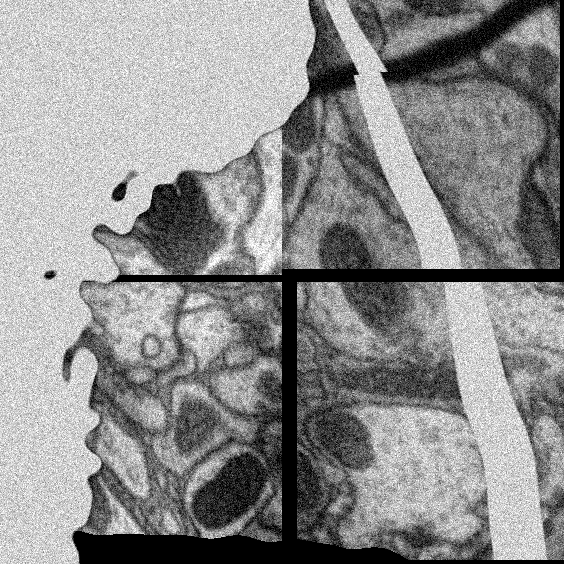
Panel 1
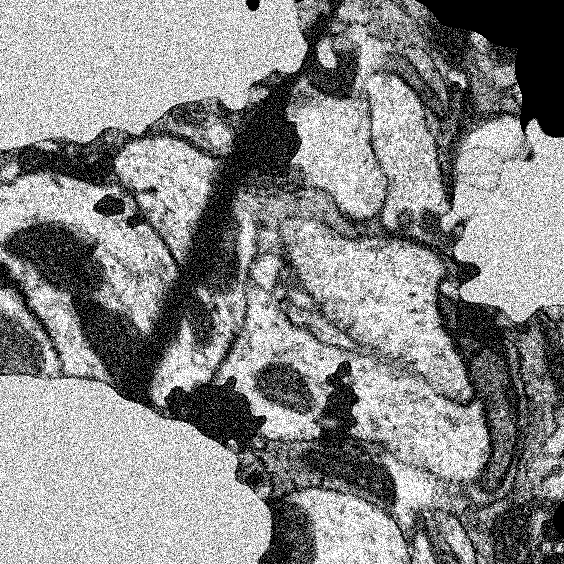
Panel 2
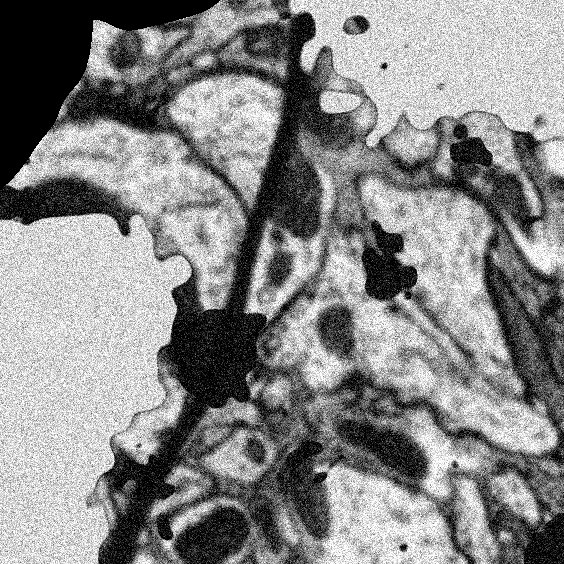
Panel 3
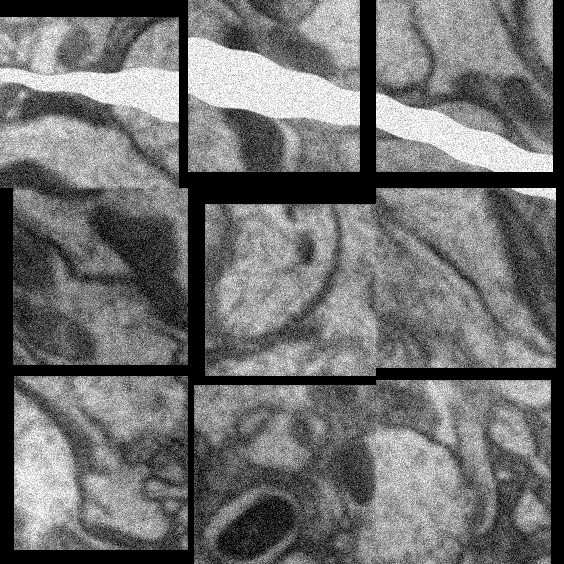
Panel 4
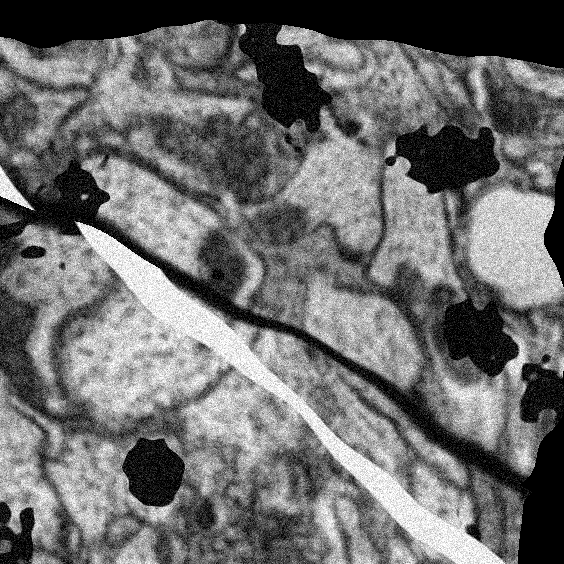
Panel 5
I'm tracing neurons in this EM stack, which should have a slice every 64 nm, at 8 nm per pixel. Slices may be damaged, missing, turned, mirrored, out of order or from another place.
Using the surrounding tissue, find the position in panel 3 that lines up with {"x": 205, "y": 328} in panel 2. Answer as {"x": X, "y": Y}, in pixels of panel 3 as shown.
{"x": 282, "y": 267}

